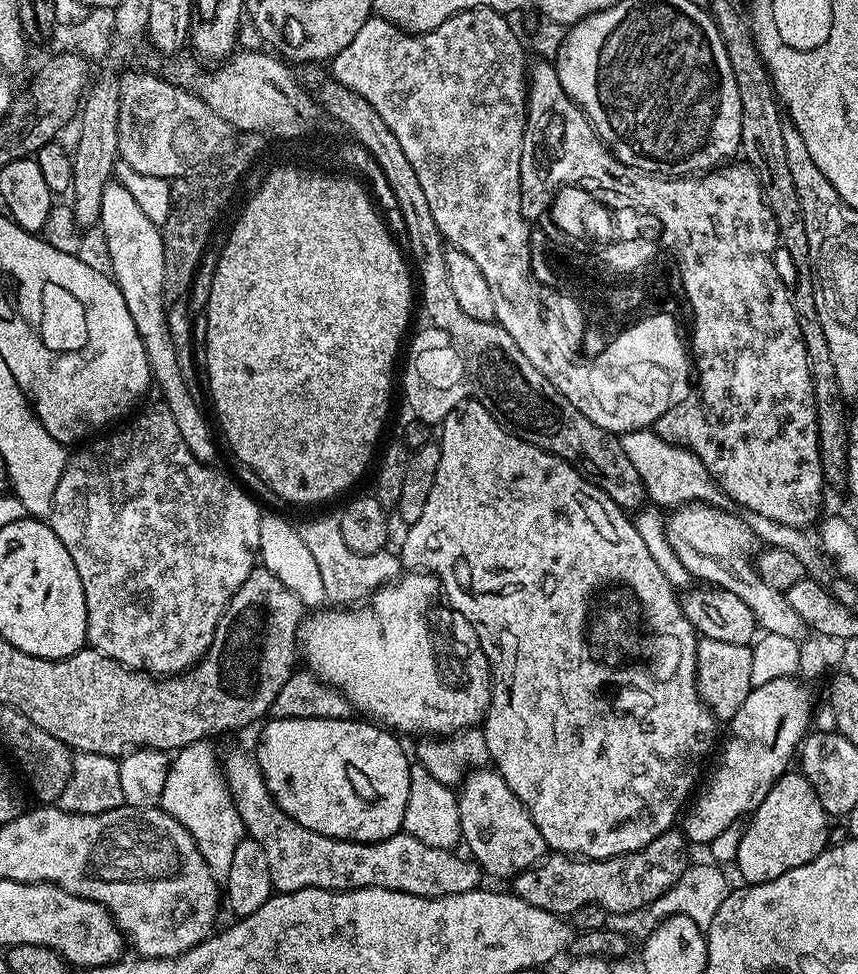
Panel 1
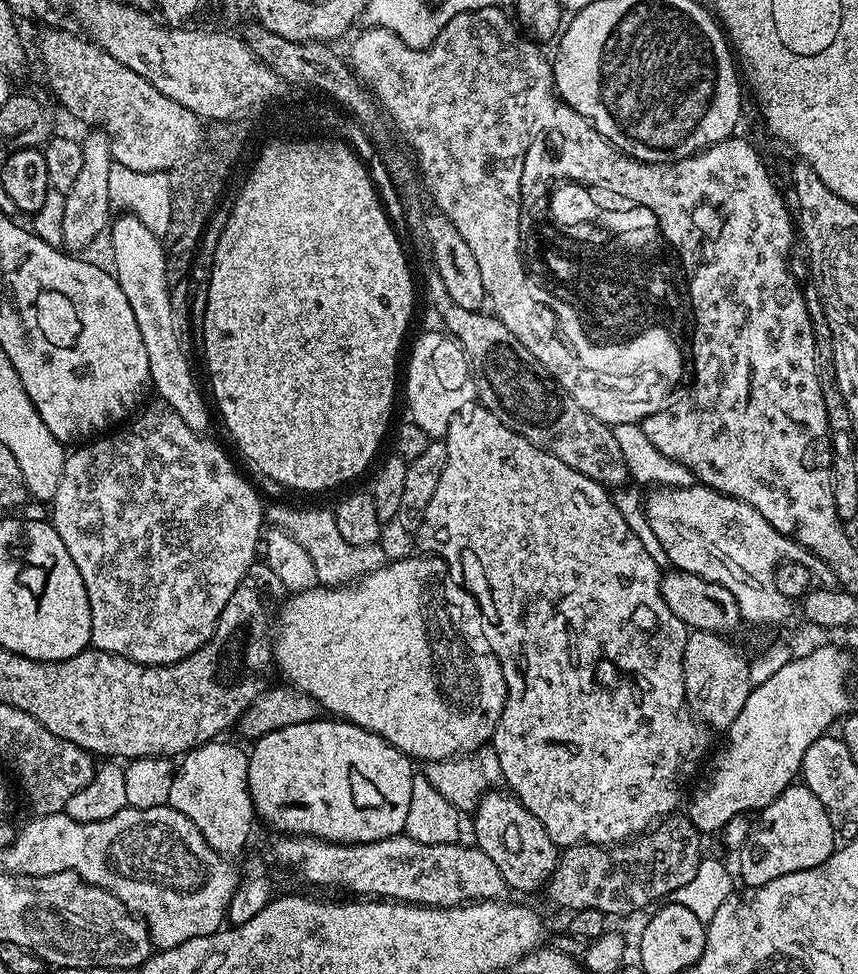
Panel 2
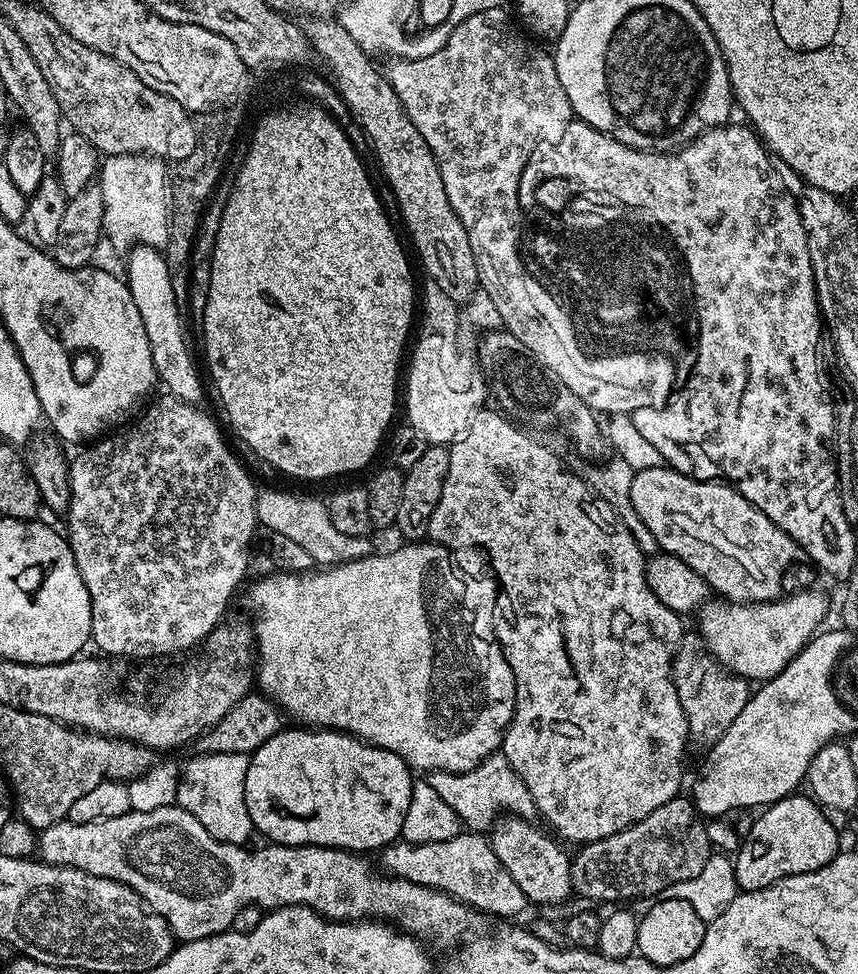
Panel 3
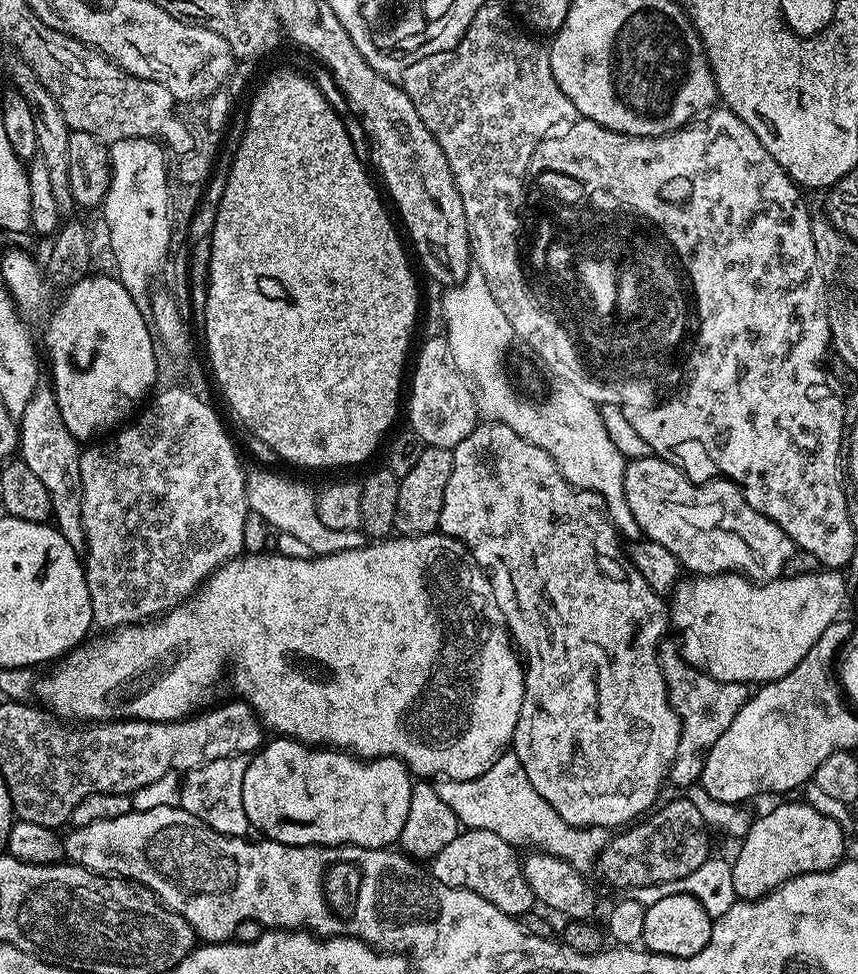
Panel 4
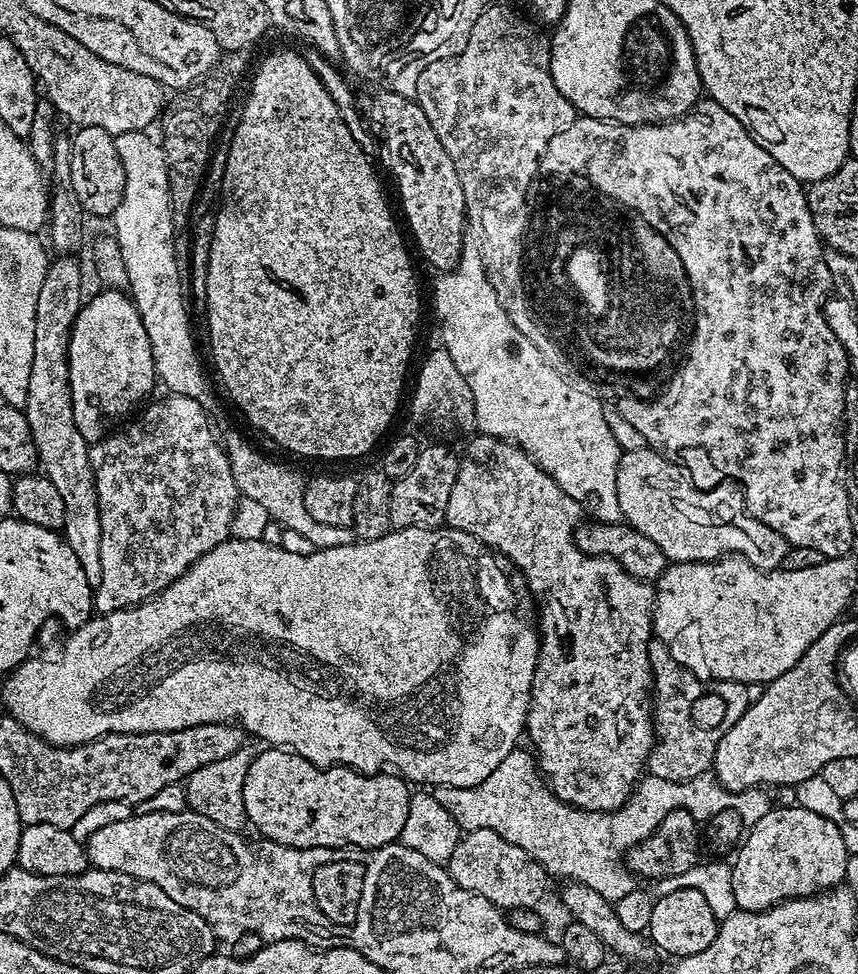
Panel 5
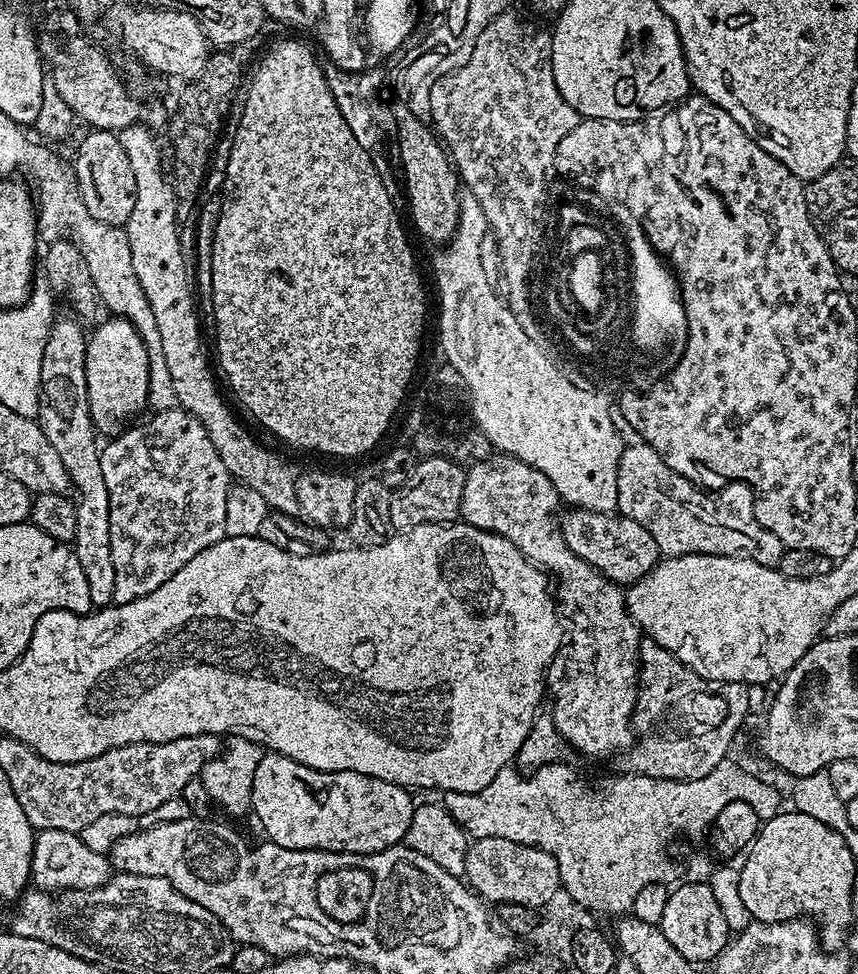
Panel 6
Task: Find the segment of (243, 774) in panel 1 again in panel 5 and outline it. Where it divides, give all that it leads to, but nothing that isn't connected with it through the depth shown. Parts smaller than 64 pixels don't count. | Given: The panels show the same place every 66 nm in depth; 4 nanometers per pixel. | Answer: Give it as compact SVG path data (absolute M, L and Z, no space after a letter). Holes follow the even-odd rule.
M474 830L461 835L446 867L458 886L486 898L501 910L536 908L544 896L544 867L530 854L526 854L522 846L506 842L506 838L494 834L494 830Z

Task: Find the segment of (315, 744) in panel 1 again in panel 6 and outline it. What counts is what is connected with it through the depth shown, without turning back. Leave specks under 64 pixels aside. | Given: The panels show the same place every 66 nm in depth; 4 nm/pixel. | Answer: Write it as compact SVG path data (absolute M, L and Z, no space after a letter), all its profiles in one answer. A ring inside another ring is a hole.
M276 752L264 754L262 762L256 763L254 770L254 786L252 787L251 815L256 815L258 823L264 827L264 832L269 841L283 848L293 848L294 850L306 850L307 848L319 848L321 852L353 852L354 854L370 854L371 852L381 852L387 848L393 848L395 844L401 843L410 826L410 818L414 807L414 800L411 800L409 789L400 788L396 784L391 784L378 778L370 778L366 774L354 774L353 772L319 772L310 766L302 766L294 762L288 756L279 756Z

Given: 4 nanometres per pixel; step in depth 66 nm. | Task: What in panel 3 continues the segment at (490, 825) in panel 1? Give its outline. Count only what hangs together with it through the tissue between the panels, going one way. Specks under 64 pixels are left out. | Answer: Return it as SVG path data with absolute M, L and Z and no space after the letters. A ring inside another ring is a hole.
M501 815L490 829L492 849L494 854L498 854L498 860L502 862L502 866L506 866L506 870L510 873L510 878L514 878L514 882L518 882L518 886L522 889L522 894L526 894L529 905L560 904L567 896L571 897L573 895L572 861L569 853L566 854L560 849L562 844L559 839L553 838L547 831L544 831L544 833L535 828L532 823L531 819L522 816Z

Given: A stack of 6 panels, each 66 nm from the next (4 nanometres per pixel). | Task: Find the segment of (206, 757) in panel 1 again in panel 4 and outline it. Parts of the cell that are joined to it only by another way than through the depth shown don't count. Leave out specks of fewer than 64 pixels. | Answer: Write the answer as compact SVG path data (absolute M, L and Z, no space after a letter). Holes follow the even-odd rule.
M231 756L192 769L182 780L181 805L218 834L247 837L250 825L246 818L246 806L242 806L242 778L246 778L248 761L248 756Z

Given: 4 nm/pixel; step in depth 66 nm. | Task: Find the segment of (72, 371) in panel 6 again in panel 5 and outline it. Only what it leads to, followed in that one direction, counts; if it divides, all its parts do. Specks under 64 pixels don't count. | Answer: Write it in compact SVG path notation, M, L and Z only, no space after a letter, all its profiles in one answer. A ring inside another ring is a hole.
M71 255L55 257L49 263L46 281L39 292L34 365L31 367L24 413L43 473L57 487L66 505L67 516L62 529L65 540L79 558L88 580L96 584L102 578L100 495L90 445L78 430L75 420L69 384L68 352L72 329L84 305L82 268L76 260Z

